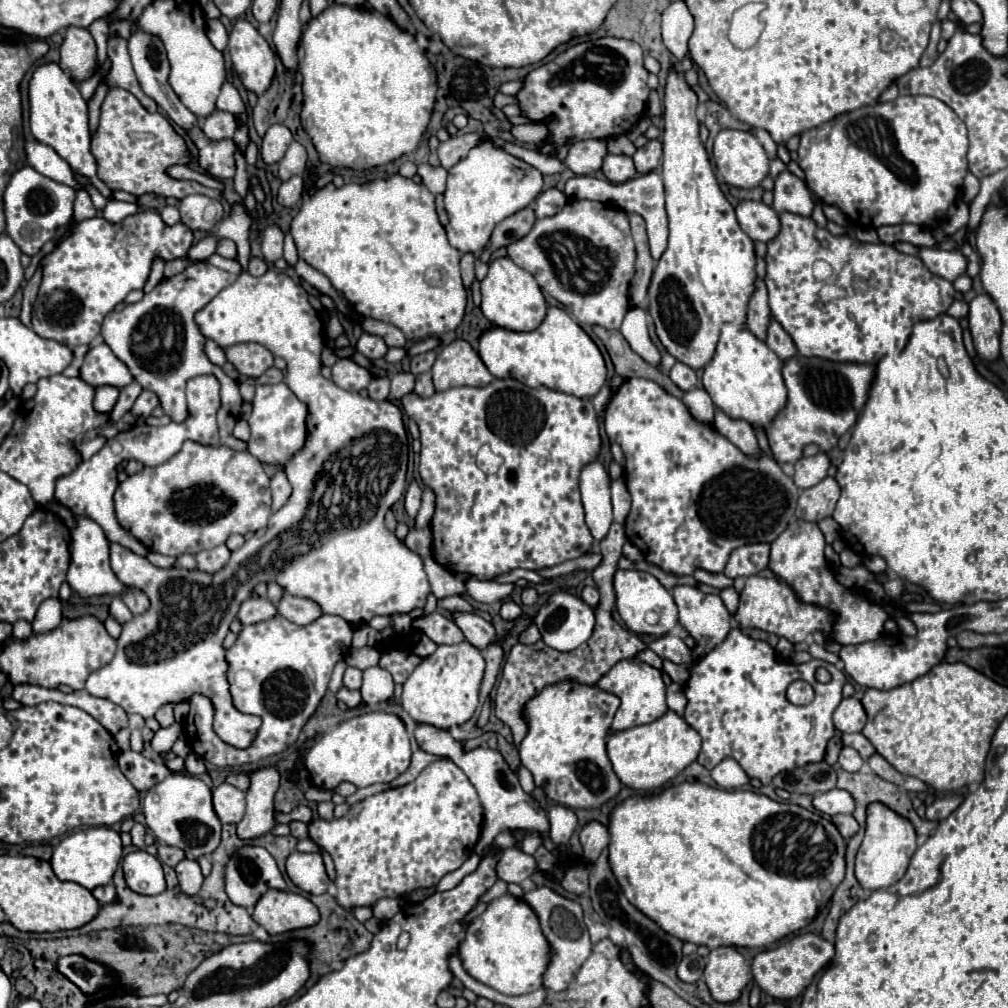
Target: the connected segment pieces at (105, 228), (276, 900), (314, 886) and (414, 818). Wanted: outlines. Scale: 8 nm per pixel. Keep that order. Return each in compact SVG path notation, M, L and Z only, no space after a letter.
M141 210L133 216L127 216L125 220L117 222L117 224L113 224L101 216L79 222L71 230L71 234L63 242L59 242L39 262L39 266L43 268L43 282L39 288L41 298L35 304L35 312L33 312L33 330L41 338L51 338L51 340L67 344L71 348L75 348L79 344L91 344L101 332L103 318L117 304L121 304L131 290L143 288L143 284L151 272L153 260L161 258L165 262L171 262L175 258L183 258L187 254L187 250L191 248L191 244L193 244L193 230L189 226L185 226L183 222L169 226L163 222L163 218L157 212L151 212L151 210Z
M267 890L255 904L251 916L269 934L281 934L313 926L317 922L317 908L313 908L311 900L299 894L287 890Z
M293 852L287 858L287 876L293 880L293 884L309 894L323 894L331 882L325 872L321 854Z
M437 760L429 764L413 782L361 800L341 818L313 820L309 824L309 838L331 854L337 870L335 900L341 908L351 912L357 906L371 908L379 898L399 898L417 888L437 886L445 874L461 868L461 864L471 856L481 836L481 826L483 806L477 790L465 772L461 772L461 768L457 768L451 760Z

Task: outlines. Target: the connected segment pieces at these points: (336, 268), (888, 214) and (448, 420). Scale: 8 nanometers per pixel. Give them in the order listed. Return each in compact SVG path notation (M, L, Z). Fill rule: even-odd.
M393 174L387 180L345 184L341 188L327 184L317 188L315 194L305 190L303 206L291 222L291 236L299 256L323 272L359 316L393 324L403 330L407 340L417 342L455 330L465 316L467 292L459 274L461 252L447 242L445 225L435 212L435 198L423 184ZM431 268L435 268L435 278L425 278Z
M899 96L893 102L885 102L885 104L873 104L873 106L863 106L845 114L835 116L833 120L805 130L801 134L801 144L797 150L797 162L801 166L801 170L805 172L805 182L809 186L809 190L823 202L823 204L831 204L837 206L841 212L845 212L853 224L857 226L867 226L867 228L879 228L879 226L893 226L893 224L903 224L903 222L911 222L911 224L919 224L923 228L937 228L943 222L943 216L947 212L947 208L951 206L951 202L961 194L963 188L963 178L967 174L967 128L965 124L957 118L957 114L943 104L941 100L933 98L933 96Z
M513 378L493 380L483 388L449 388L431 398L405 394L401 406L421 430L419 474L435 492L433 558L453 572L469 572L473 578L491 580L513 568L539 570L559 562L579 558L591 548L591 534L583 520L579 498L579 472L599 454L601 436L597 412L589 398L577 398L549 388L531 388ZM483 444L491 444L503 456L497 474L487 476L475 464L475 454Z

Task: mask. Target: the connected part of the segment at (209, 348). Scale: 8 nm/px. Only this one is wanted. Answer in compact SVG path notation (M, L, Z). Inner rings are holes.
M207 340L205 342L205 354L207 354L207 358L213 362L213 364L217 364L217 366L223 366L227 360L225 360L225 354L223 354L223 348L219 348L213 340Z

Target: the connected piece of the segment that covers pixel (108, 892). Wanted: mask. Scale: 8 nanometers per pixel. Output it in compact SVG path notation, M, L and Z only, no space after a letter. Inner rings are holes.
M105 884L105 886L99 886L93 890L93 896L97 898L99 904L109 904L115 900L115 888L113 884Z

